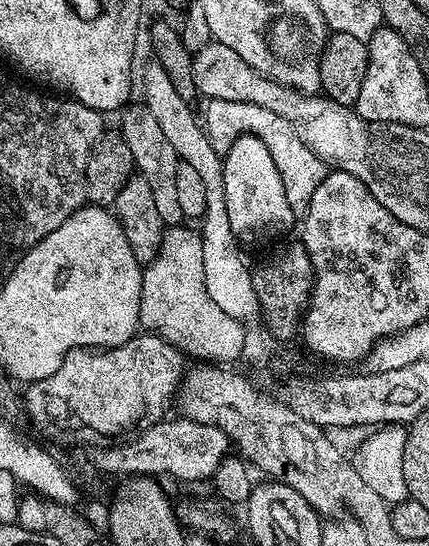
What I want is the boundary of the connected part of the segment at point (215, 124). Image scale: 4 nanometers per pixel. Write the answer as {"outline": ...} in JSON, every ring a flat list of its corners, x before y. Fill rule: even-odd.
{"outline":[[209,100,206,105,203,127,209,135,210,143,217,146,221,144,220,140,229,142,238,134,252,134,255,138,259,138,263,146,271,150,271,158,275,158,275,166,283,178,283,190,287,190,287,198,291,202,294,213,308,212,311,194,315,194,315,186,323,182,327,174,327,165,305,145,303,138,299,138,293,123,263,106,255,106,247,102]]}

